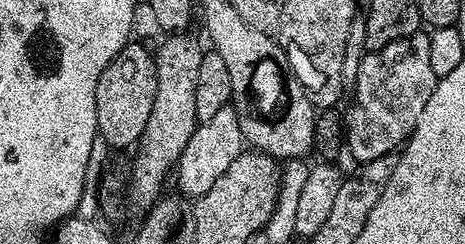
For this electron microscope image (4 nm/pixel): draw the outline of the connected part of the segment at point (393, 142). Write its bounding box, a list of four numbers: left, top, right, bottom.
[345,31,437,163]

